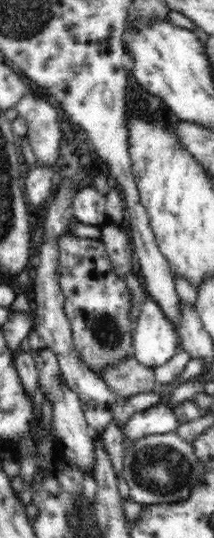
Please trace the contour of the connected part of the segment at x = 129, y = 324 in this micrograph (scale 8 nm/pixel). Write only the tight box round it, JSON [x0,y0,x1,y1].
[57,233,133,374]

